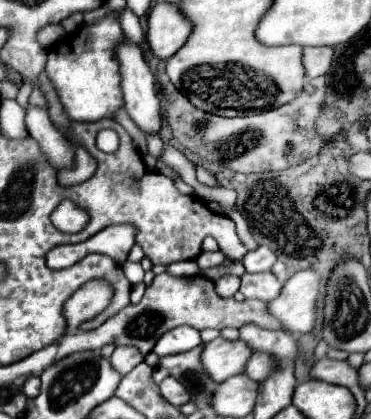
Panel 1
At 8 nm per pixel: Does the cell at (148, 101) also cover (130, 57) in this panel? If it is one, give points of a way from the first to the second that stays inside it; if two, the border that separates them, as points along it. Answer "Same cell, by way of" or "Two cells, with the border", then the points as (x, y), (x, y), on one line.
Same cell, by way of (139, 79)

